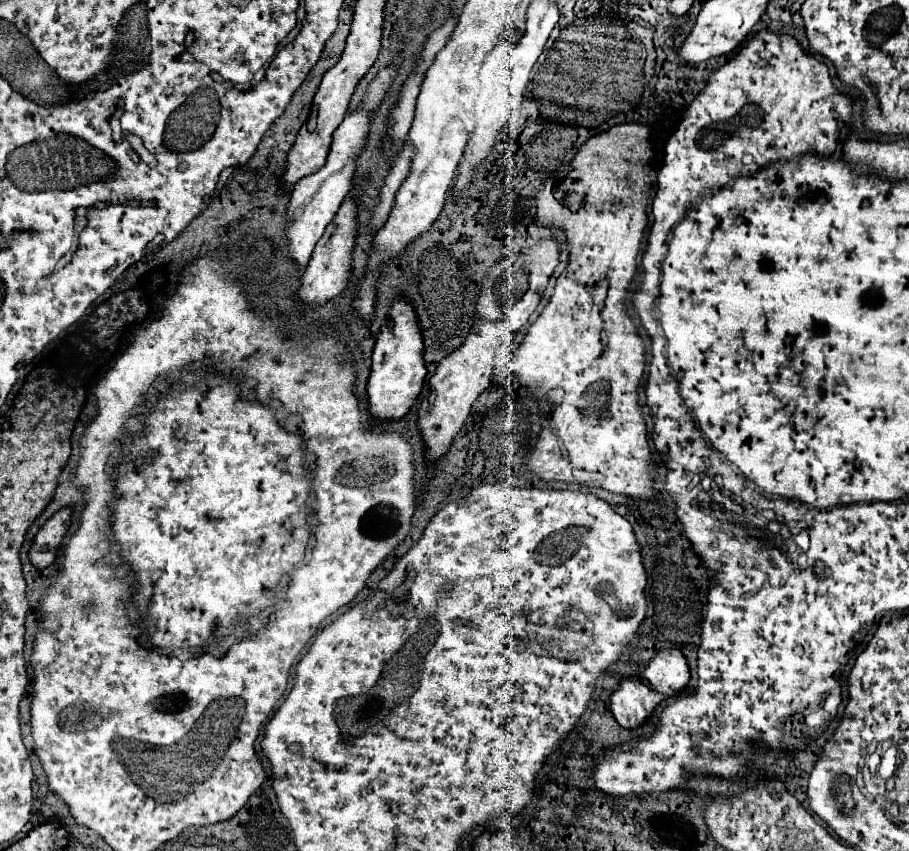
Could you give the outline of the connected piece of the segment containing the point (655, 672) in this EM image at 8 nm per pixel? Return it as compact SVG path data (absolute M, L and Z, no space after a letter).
M661 649L657 657L653 657L647 663L641 679L649 681L651 689L661 693L663 697L675 697L687 687L691 673L687 659L683 657L681 651Z

